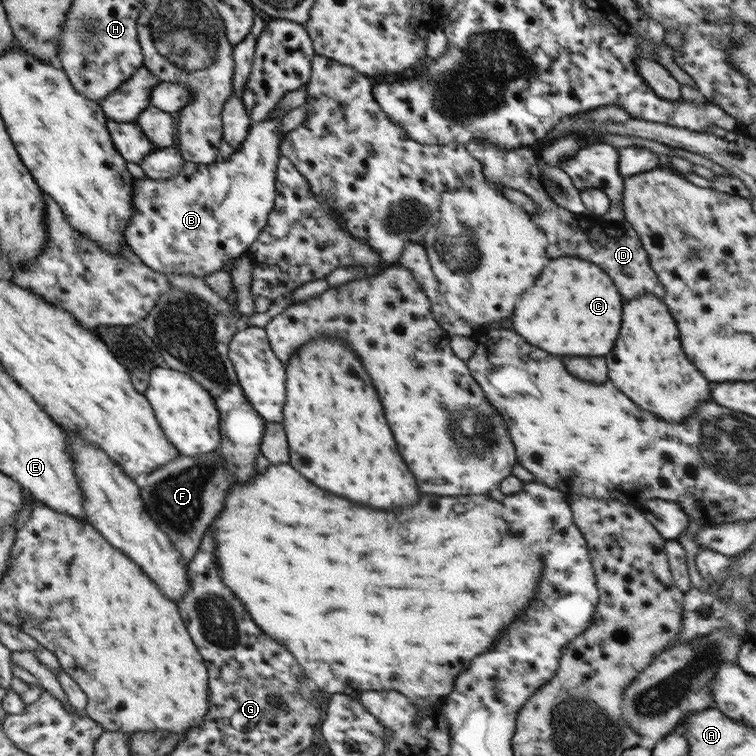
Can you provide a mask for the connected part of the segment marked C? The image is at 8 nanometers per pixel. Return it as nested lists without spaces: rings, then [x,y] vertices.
[[[576,256],[550,260],[542,280],[518,304],[514,330],[522,332],[530,344],[560,356],[604,356],[614,348],[622,324],[622,298],[602,268]]]

